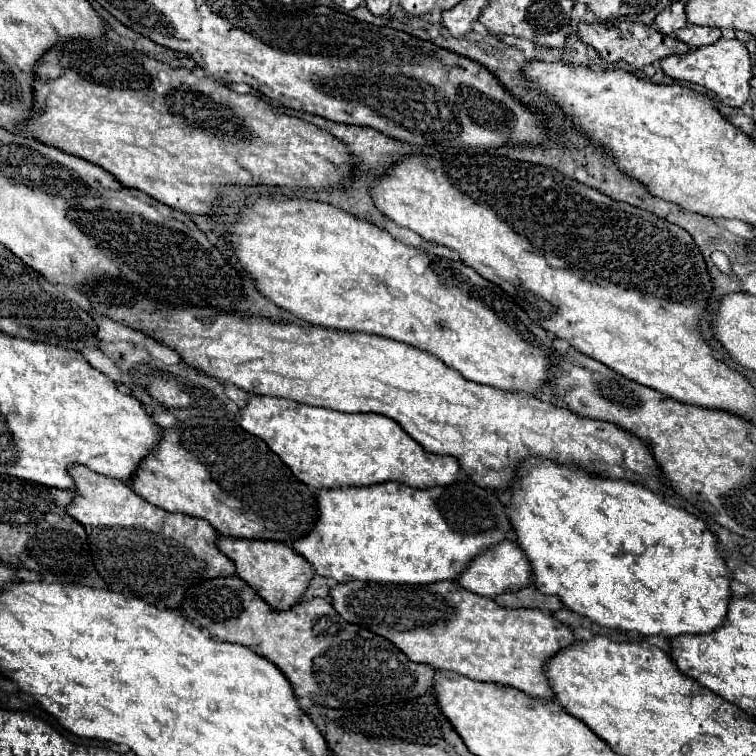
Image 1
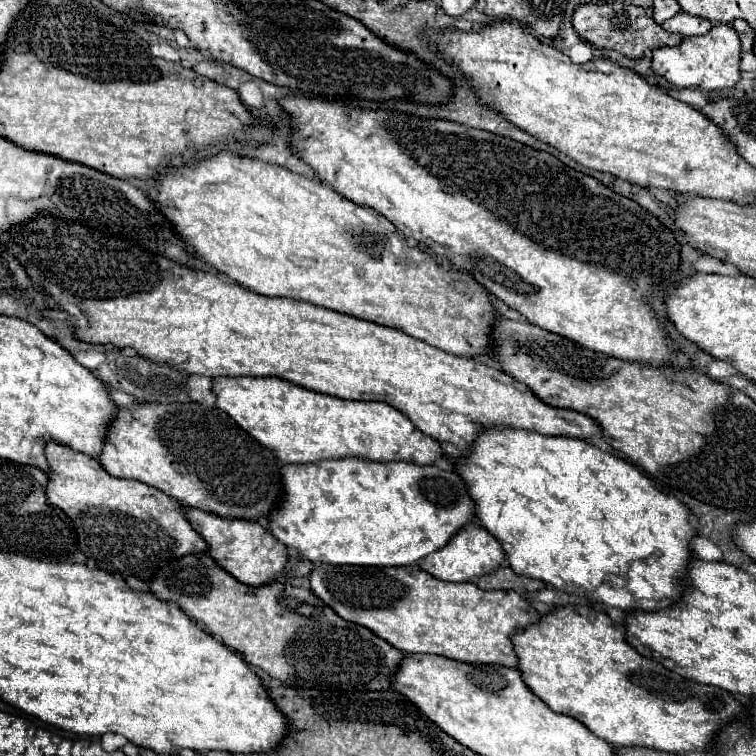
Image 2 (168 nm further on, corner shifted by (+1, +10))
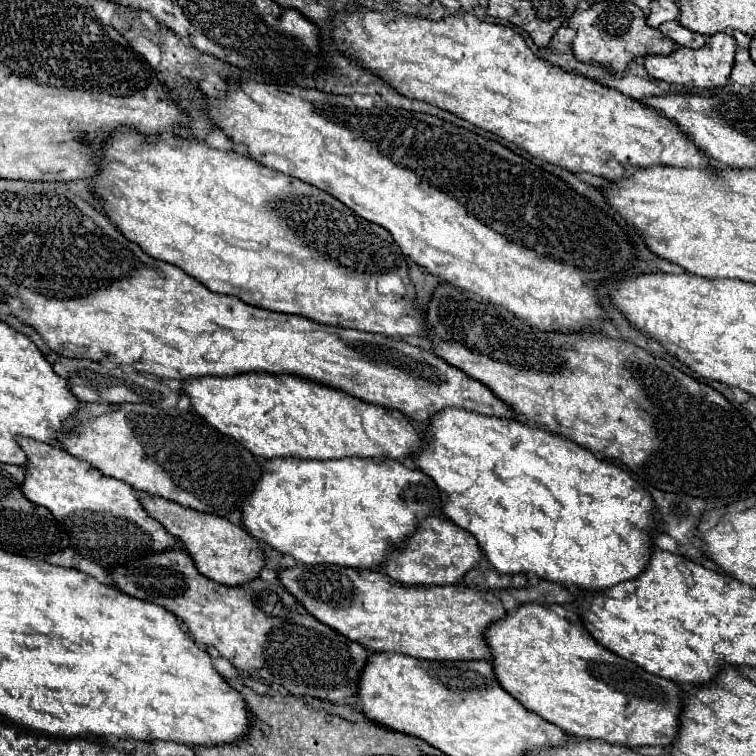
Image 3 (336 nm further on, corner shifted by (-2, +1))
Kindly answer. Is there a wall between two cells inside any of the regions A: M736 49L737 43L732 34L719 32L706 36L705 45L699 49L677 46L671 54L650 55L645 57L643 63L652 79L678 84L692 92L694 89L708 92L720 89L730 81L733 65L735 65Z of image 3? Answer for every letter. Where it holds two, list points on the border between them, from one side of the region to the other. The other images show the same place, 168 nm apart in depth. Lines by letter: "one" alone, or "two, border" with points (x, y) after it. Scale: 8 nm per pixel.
A: one

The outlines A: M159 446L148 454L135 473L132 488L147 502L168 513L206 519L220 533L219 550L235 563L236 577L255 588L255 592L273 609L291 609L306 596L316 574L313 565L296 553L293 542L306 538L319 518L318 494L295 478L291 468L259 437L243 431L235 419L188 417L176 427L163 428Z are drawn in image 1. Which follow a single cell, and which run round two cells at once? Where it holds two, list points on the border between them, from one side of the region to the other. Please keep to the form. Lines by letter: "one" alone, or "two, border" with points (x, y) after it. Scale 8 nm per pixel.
A: two, border (220, 536), (261, 538), (265, 541), (279, 541), (291, 546)

